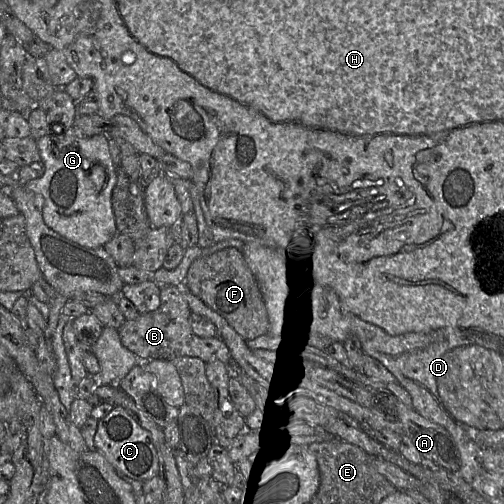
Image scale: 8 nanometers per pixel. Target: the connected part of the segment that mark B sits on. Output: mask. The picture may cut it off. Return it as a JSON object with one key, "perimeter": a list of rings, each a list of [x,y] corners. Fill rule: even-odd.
{"perimeter":[[[161,286],[160,306],[152,312],[140,314],[133,320],[125,320],[118,329],[121,343],[140,361],[172,360],[177,357],[189,356],[200,358],[206,363],[221,361],[229,365],[234,364],[231,350],[220,335],[201,337],[193,332],[190,314],[187,299],[178,286]]]}

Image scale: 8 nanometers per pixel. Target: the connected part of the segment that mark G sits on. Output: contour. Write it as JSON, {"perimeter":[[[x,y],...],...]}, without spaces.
{"perimeter":[[[71,131],[63,136],[49,134],[37,139],[45,172],[42,177],[23,184],[44,197],[43,218],[49,228],[90,248],[104,247],[117,233],[112,194],[118,167],[110,154],[108,138],[105,134],[86,137]]]}

